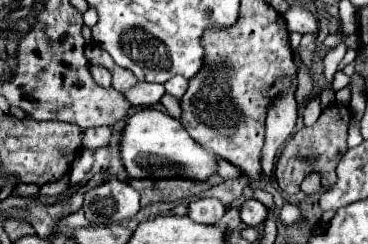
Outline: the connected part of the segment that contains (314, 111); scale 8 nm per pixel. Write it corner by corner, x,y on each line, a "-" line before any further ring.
310,99
308,103
306,103
306,107
304,107
304,125
306,127
312,127
316,121
318,121
318,117
320,117
320,113
322,113
322,109
320,109
320,101
318,99

